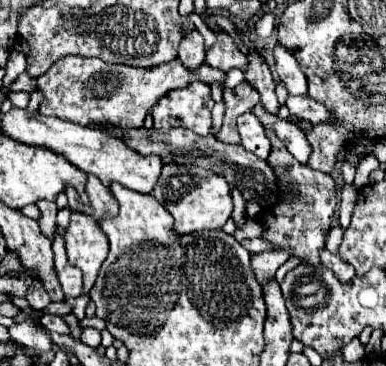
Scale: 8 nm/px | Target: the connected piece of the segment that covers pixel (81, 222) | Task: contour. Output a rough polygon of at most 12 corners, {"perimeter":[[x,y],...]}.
{"perimeter":[[72,212],[64,240],[68,262],[96,282],[108,240],[82,212]]}

